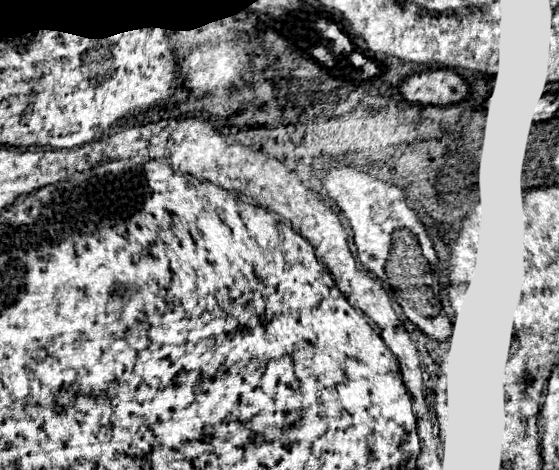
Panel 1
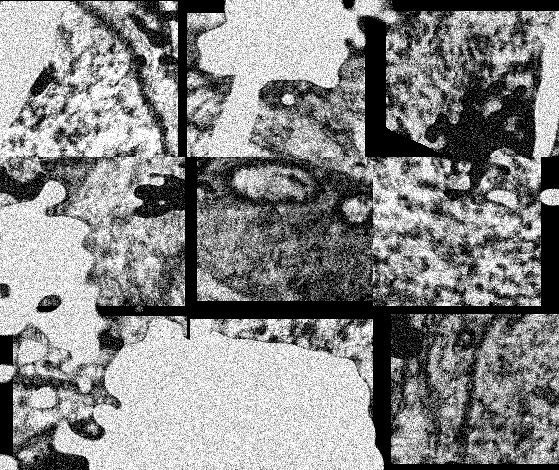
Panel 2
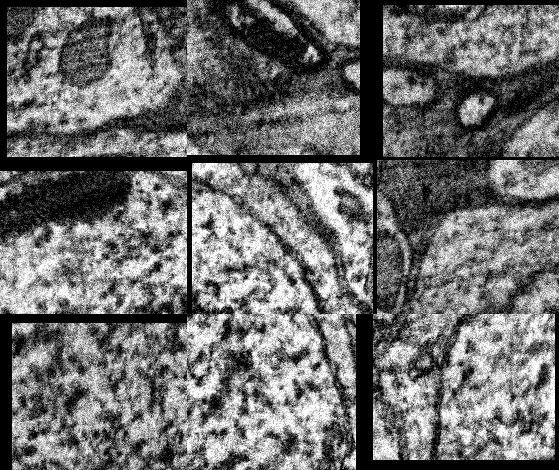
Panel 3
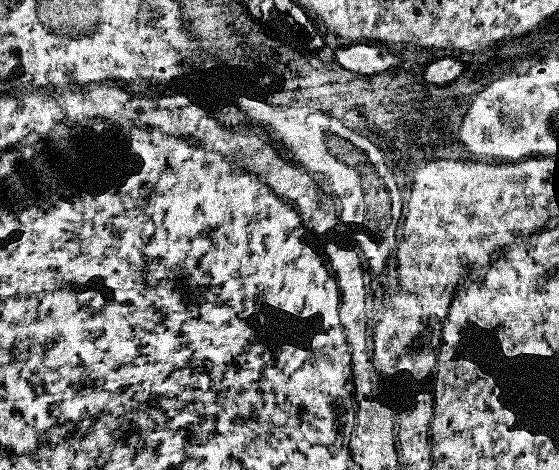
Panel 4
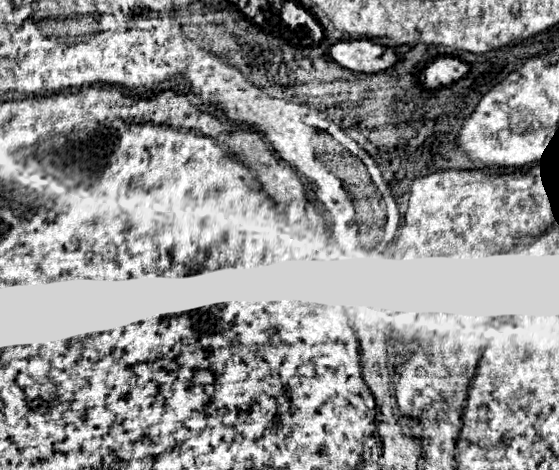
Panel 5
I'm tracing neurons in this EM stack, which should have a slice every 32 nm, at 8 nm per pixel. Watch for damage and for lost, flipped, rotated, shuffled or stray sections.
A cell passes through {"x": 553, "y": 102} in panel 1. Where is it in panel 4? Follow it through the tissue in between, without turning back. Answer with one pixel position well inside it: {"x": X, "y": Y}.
{"x": 437, "y": 73}

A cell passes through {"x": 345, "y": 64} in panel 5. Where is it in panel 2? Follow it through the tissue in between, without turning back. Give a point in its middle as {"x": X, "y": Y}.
{"x": 262, "y": 182}

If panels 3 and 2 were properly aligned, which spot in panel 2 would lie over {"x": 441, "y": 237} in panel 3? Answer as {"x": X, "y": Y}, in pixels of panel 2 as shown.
{"x": 82, "y": 186}

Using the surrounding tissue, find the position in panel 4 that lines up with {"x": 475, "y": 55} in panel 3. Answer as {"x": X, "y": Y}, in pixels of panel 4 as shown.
{"x": 447, "y": 30}

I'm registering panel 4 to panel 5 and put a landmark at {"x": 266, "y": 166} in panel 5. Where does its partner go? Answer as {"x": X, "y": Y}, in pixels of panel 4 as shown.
{"x": 274, "y": 171}

